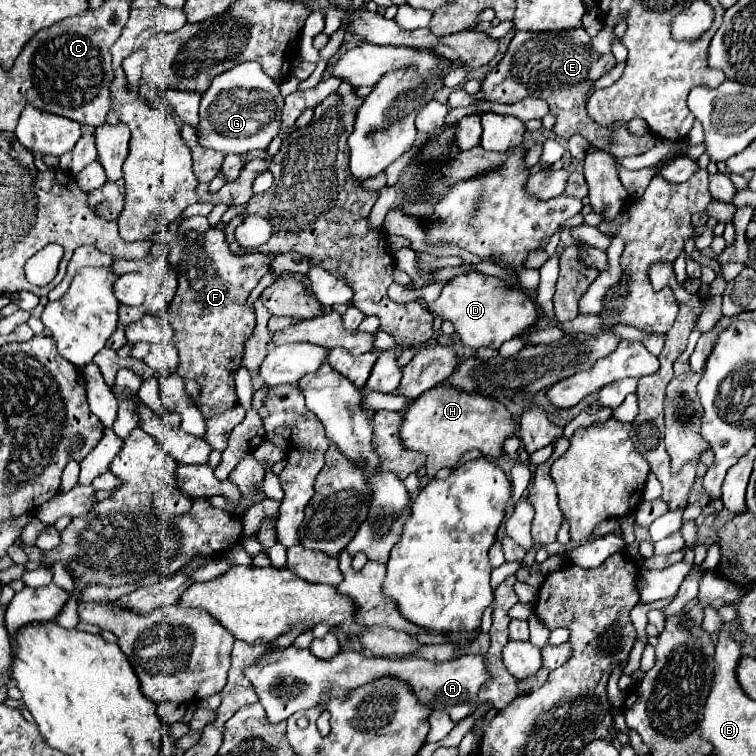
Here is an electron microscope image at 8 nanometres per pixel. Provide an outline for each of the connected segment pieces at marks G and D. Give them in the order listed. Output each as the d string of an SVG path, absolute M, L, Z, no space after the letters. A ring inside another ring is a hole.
M240 63L230 71L216 75L210 87L202 93L198 143L222 153L246 153L266 149L280 127L284 99L272 79L258 67L258 63Z
M482 273L458 275L450 279L442 289L440 297L428 305L428 311L440 315L442 319L452 321L460 341L472 349L478 347L500 349L504 341L526 335L528 329L536 327L540 319L538 305L532 301L528 293L514 287L506 287L504 281L496 277L486 277Z

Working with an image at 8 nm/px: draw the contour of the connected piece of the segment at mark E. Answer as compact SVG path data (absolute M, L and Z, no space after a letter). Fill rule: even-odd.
M582 27L546 33L516 31L502 61L492 71L488 71L486 79L482 81L482 89L476 99L484 99L490 103L518 103L524 97L540 97L550 105L550 113L556 117L552 131L558 137L570 139L572 135L582 135L590 143L590 147L606 147L616 159L640 155L654 147L654 139L650 135L634 137L628 133L626 127L614 133L602 127L598 129L584 109L584 99L586 93L592 89L592 83L608 73L614 63L614 55L600 57L592 51L590 37L584 33Z

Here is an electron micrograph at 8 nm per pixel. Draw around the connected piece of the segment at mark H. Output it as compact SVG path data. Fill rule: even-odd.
M434 387L422 393L408 407L400 439L408 449L426 453L426 476L434 479L438 469L454 467L460 457L472 449L480 451L484 457L502 457L504 441L516 435L516 429L516 419L500 401L482 395L468 395L464 391L456 391L454 387Z

